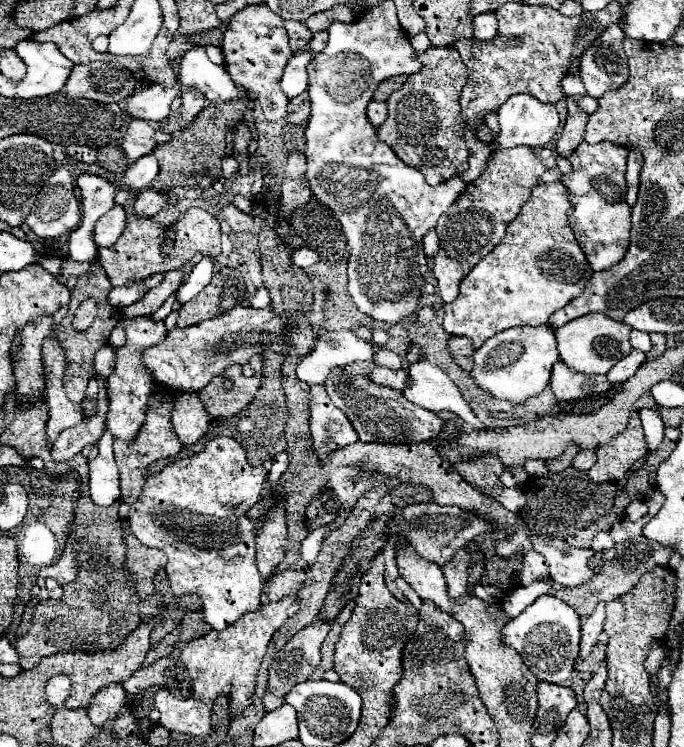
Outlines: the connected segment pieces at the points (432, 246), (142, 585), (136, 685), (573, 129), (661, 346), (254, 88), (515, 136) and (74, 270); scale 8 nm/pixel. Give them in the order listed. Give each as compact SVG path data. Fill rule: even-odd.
M435 229L427 231L427 235L423 237L423 249L425 249L425 255L427 255L427 257L433 257L433 255L437 253L437 249L439 249L439 239L437 239Z
M126 520L121 521L123 538L127 543L127 561L129 579L137 581L139 595L149 595L153 589L155 575L165 567L165 554L158 549L145 547L131 533Z
M163 657L163 659L157 659L153 665L149 667L141 667L139 671L135 671L129 679L125 679L121 685L123 689L129 693L129 695L139 695L143 693L145 689L149 687L155 687L155 685L163 685L165 679L163 679L163 673L165 669L171 665L171 659Z
M567 97L567 123L565 123L565 129L557 141L557 153L561 157L569 157L577 145L583 141L583 135L585 135L585 125L587 125L587 119L589 115L577 105L577 99L573 97Z
M651 333L651 343L653 343L653 349L647 353L647 357L649 359L655 359L655 357L659 357L659 355L663 355L665 353L665 335L659 335L659 333Z
M253 5L241 9L239 13L233 15L225 31L221 49L225 55L225 69L235 81L235 85L241 85L261 101L267 121L283 119L287 115L289 99L283 93L279 81L293 51L289 49L287 33L279 15L275 15L267 5Z
M519 93L519 95L511 95L501 107L499 107L499 137L489 145L491 151L497 149L511 149L511 147L519 147L519 145L527 145L527 147L541 147L545 143L549 143L555 135L559 127L559 114L555 105L545 105L539 99L535 99L533 95L527 93Z
M71 257L63 259L63 273L65 273L65 277L71 277L71 275L75 275L75 277L87 275L89 269L91 269L91 261L87 261L87 263L77 263L77 261L73 261Z

